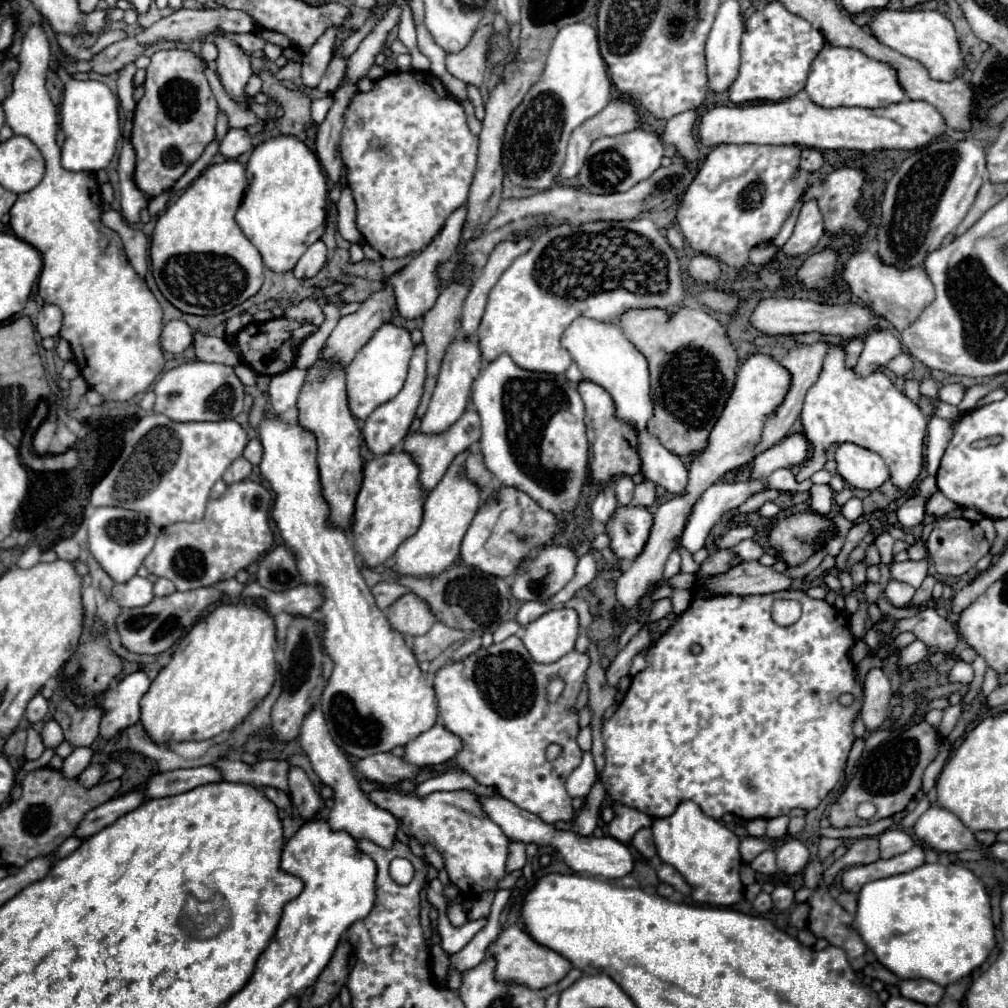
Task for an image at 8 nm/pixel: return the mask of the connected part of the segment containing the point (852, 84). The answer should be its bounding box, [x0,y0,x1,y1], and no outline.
[806,43,904,107]

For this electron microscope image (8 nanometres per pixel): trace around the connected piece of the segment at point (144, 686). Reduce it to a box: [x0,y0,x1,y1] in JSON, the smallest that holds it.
[98,671,150,739]

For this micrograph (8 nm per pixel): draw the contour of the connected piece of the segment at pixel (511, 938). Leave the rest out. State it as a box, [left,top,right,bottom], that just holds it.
[488,925,572,989]

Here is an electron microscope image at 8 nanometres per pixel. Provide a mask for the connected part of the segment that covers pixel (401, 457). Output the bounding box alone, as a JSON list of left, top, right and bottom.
[350,451,424,567]

